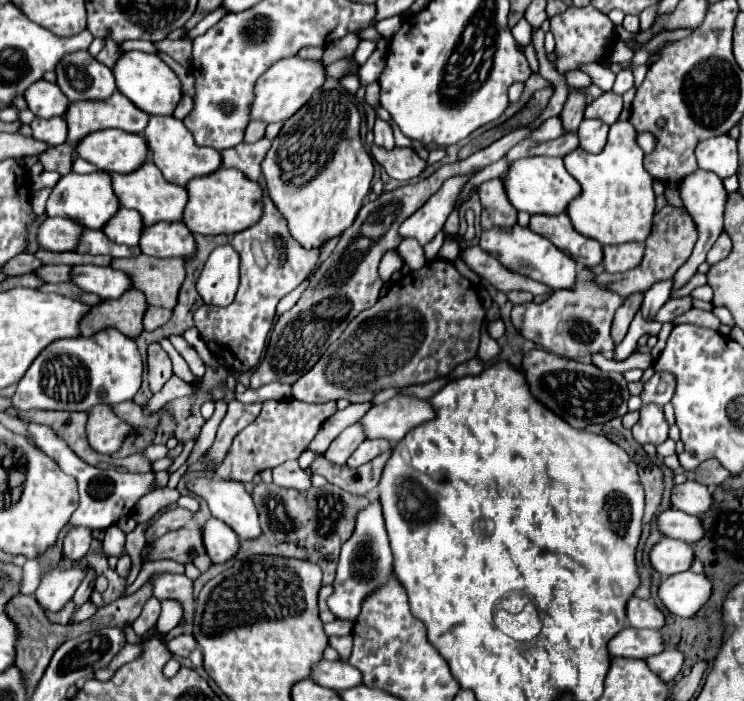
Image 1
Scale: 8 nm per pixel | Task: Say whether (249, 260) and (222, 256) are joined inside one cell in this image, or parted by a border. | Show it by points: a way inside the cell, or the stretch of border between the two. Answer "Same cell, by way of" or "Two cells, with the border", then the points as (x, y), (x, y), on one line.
Two cells, with the border (203, 304), (215, 305), (218, 307), (227, 307), (235, 299), (239, 287), (240, 258), (238, 252), (229, 244)

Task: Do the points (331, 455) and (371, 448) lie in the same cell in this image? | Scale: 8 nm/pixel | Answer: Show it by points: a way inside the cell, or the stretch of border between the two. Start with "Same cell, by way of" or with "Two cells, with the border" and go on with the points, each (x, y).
Two cells, with the border (347, 463), (350, 455), (367, 438)

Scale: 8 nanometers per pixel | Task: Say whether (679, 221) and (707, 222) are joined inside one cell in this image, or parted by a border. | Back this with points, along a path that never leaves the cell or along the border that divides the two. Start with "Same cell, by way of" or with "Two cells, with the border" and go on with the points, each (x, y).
Two cells, with the border (674, 278), (676, 271), (690, 258), (698, 238), (697, 226), (695, 226), (688, 210), (684, 208)

